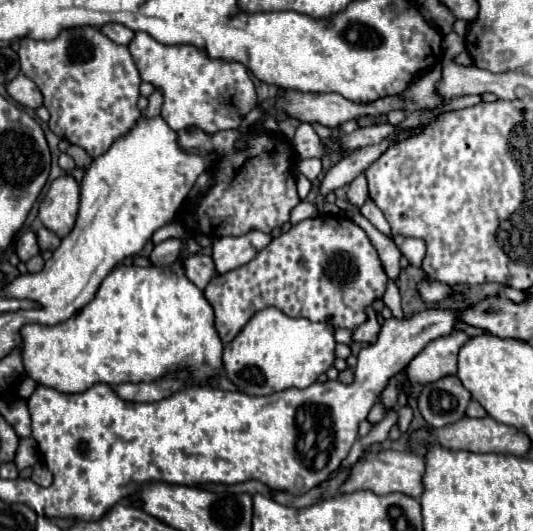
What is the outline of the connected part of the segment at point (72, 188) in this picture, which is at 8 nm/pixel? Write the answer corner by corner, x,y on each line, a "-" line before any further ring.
61,176
51,182
49,192
41,200
37,218
41,224
55,232
59,238
65,238
77,218
79,210
79,184
73,180
73,176

